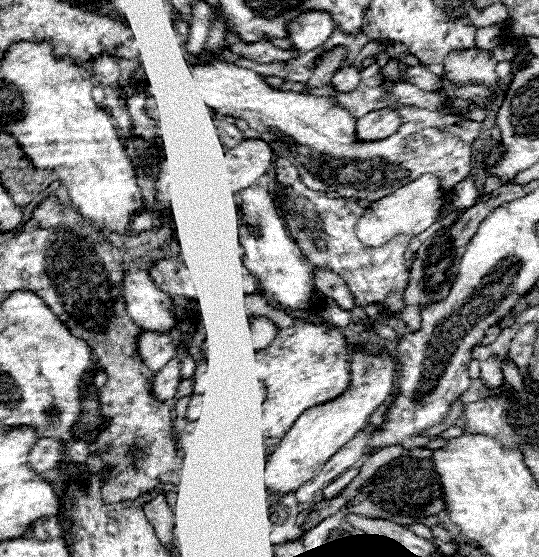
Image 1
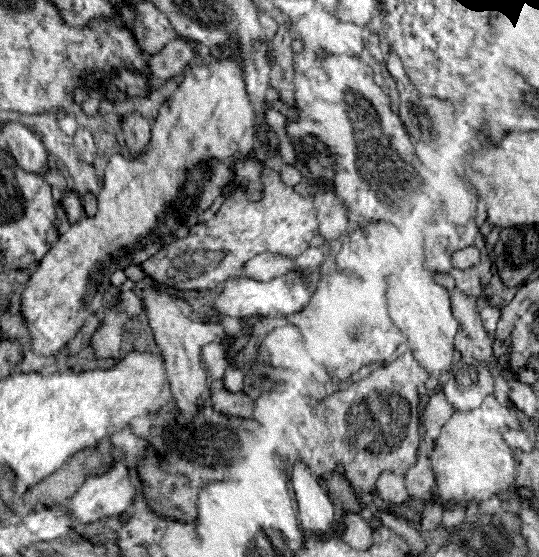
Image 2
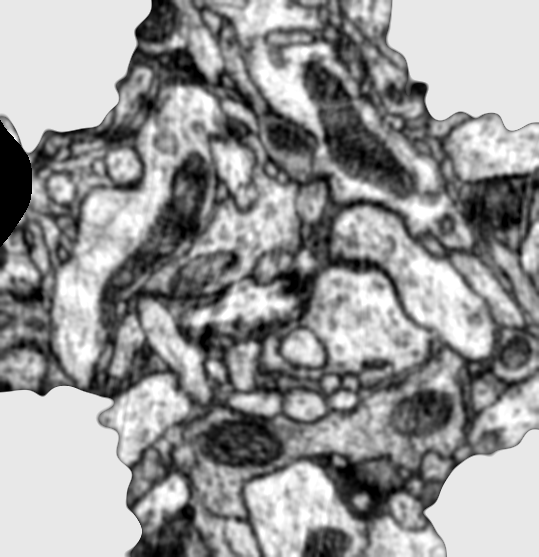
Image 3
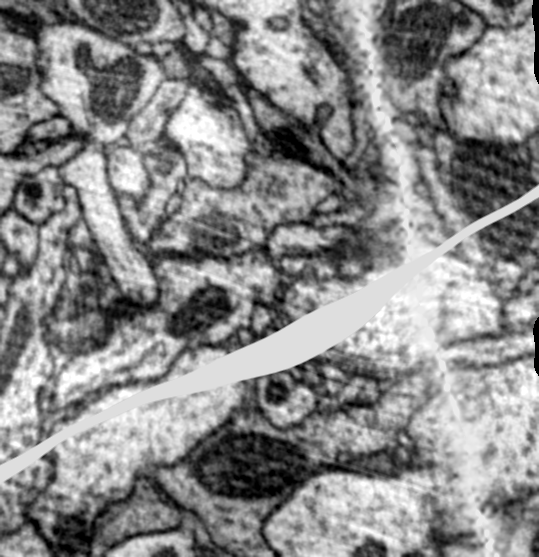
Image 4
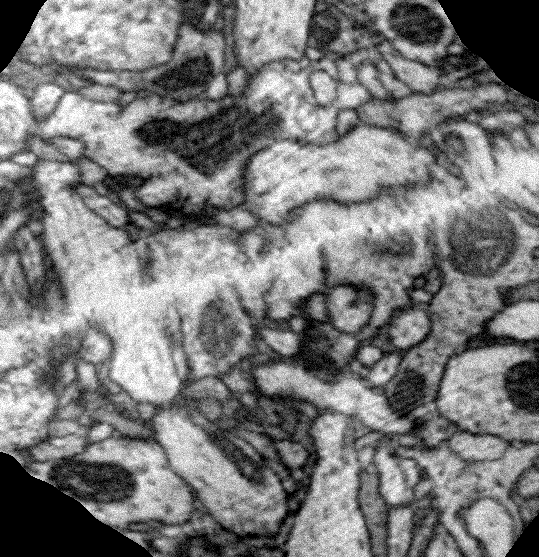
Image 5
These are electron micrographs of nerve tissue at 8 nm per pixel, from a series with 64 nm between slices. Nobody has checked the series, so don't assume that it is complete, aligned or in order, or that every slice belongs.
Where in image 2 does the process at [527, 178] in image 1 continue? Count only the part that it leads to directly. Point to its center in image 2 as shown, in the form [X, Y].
[267, 23]

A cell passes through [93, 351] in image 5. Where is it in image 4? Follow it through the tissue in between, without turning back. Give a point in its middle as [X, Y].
[128, 174]

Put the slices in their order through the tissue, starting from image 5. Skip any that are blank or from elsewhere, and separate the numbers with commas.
5, 2, 3, 1, 4

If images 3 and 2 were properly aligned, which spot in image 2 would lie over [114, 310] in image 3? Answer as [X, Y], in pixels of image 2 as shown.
[108, 279]

